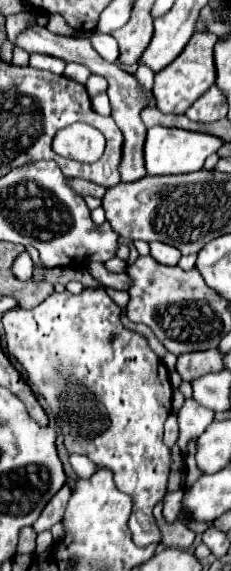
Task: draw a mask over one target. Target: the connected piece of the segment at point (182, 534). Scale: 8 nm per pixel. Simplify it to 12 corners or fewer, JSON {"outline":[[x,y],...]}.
{"outline":[[162,502],[154,508],[168,548],[190,548],[196,534],[162,516]]}

